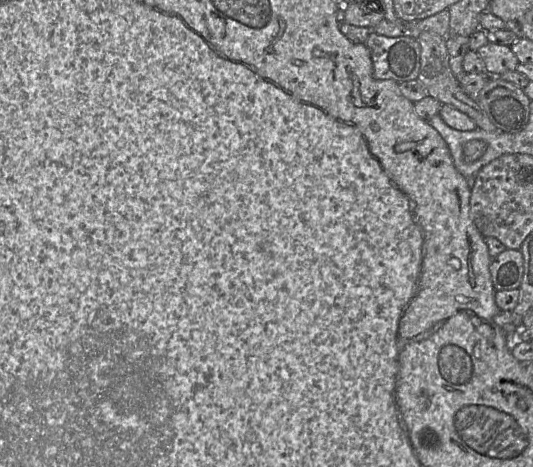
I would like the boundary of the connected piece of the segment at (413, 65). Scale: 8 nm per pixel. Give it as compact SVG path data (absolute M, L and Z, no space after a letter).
M371 31L365 45L370 51L375 79L390 79L398 83L417 80L420 72L421 48L416 37L386 37Z

